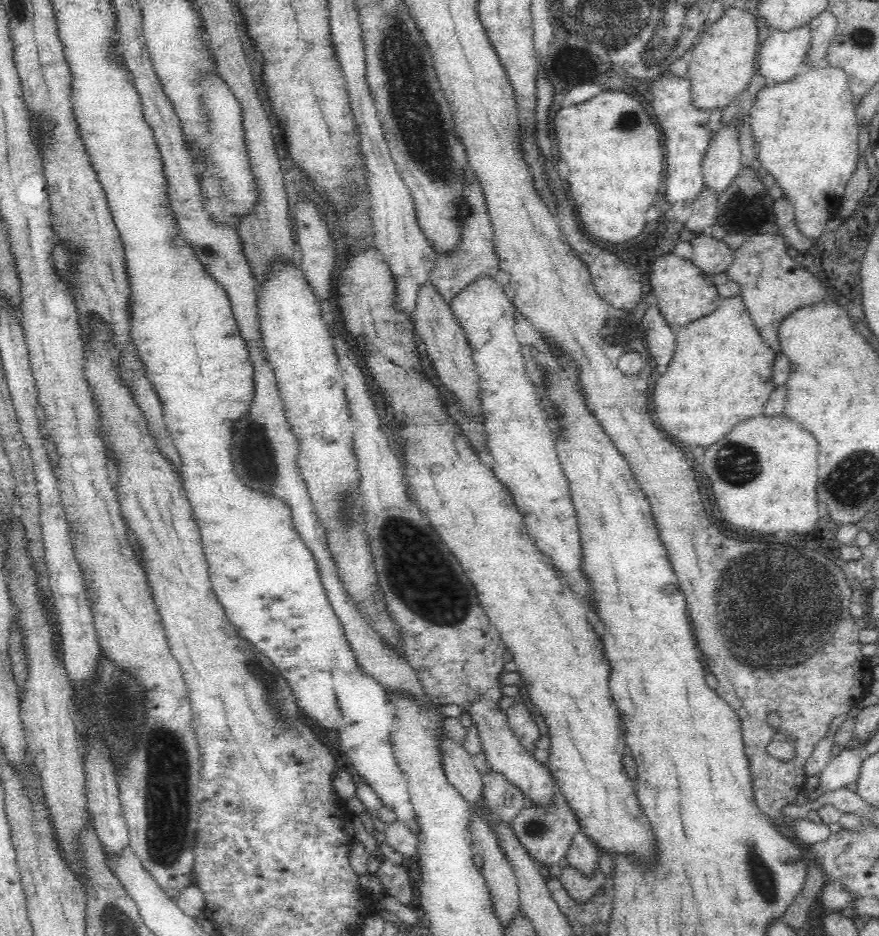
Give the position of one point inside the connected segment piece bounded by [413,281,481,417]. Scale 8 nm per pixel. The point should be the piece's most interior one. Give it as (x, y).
(437, 327)

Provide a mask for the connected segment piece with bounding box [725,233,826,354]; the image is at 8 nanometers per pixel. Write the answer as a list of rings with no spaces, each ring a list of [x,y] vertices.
[[[777,233],[753,234],[746,237],[734,252],[734,262],[725,270],[730,279],[740,285],[740,297],[746,305],[750,319],[754,321],[762,339],[776,354],[781,350],[778,329],[784,318],[788,318],[798,307],[811,305],[825,299],[820,279],[808,271],[787,252],[786,240]]]

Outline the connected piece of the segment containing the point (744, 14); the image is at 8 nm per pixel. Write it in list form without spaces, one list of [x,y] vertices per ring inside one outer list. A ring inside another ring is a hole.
[[[730,7],[724,10],[719,20],[706,22],[699,41],[692,50],[692,56],[686,76],[690,79],[692,103],[698,110],[724,110],[736,97],[748,88],[751,76],[756,72],[756,59],[758,52],[758,25],[755,15],[748,10]]]

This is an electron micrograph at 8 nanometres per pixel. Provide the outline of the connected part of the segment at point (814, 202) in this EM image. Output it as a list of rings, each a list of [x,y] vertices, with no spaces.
[[[823,65],[805,68],[802,74],[796,75],[794,78],[771,84],[767,83],[765,87],[758,91],[756,100],[754,101],[754,106],[750,110],[750,129],[754,133],[754,139],[758,143],[758,160],[761,162],[762,172],[764,174],[770,174],[774,179],[776,179],[776,185],[782,189],[782,194],[791,202],[794,207],[796,225],[808,238],[815,239],[818,238],[825,230],[828,228],[828,219],[836,213],[838,206],[840,205],[840,200],[844,194],[844,188],[849,179],[855,172],[856,163],[859,157],[858,154],[858,122],[855,113],[855,106],[853,102],[852,91],[850,90],[848,84],[848,77],[840,69],[832,67],[826,67]]]

